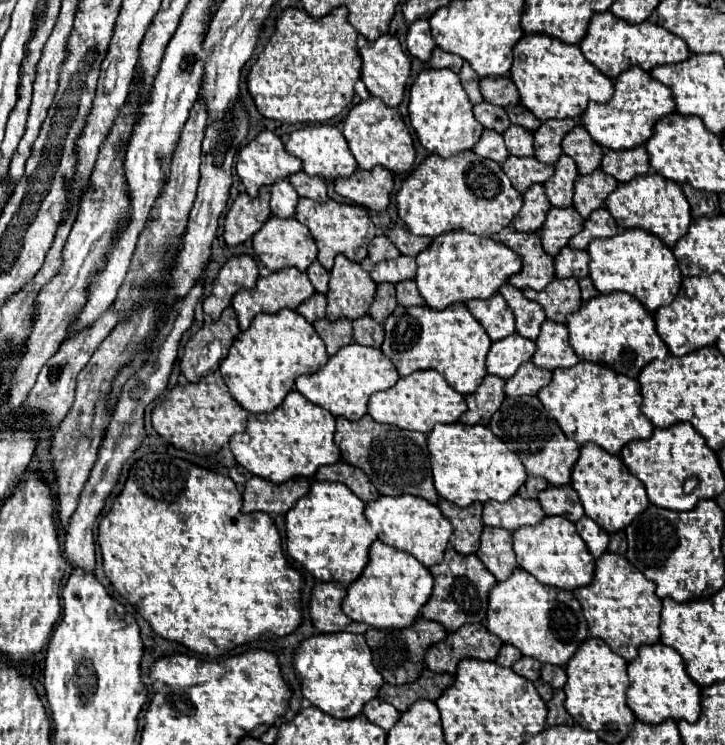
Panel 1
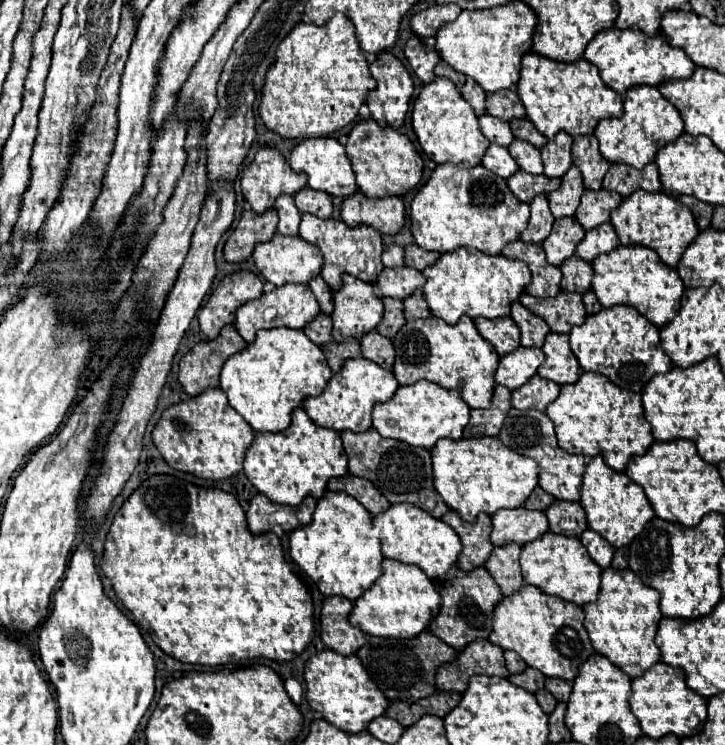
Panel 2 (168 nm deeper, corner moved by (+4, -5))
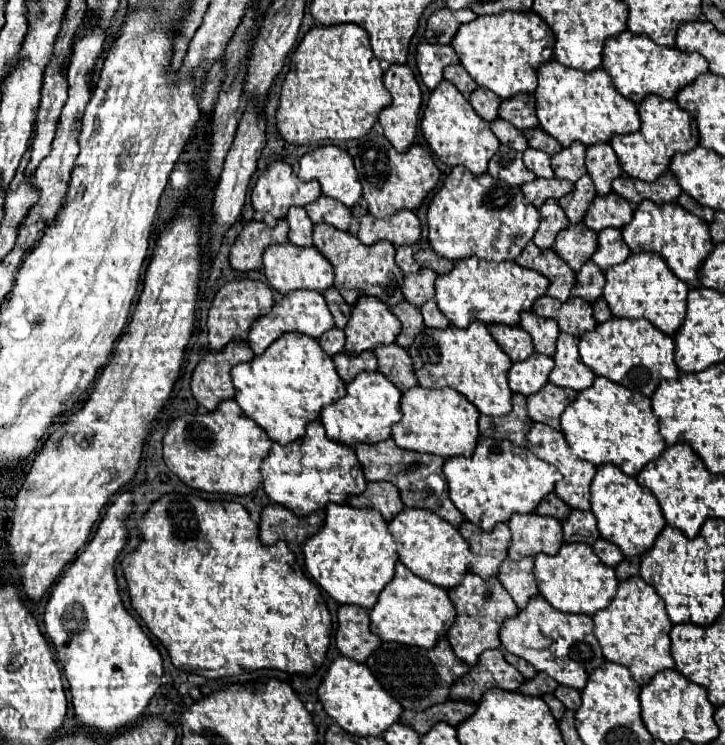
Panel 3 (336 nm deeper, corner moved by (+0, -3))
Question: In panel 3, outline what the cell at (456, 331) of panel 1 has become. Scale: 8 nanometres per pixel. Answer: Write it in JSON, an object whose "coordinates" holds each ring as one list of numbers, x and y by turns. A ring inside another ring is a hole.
{"coordinates":[[475,322,475,324,471,324,469,328,463,328,463,330,459,330,455,326,449,326,445,330,427,328,411,344,409,356,413,358,415,374,417,374,417,380,419,380,421,386,425,386,425,388,445,388,445,386,449,386,449,388,461,392,485,416,505,416,505,414,511,412,511,408,513,408,511,406,513,392,511,392,509,382,507,382,507,372,513,366,513,362,501,350,501,346,493,340,493,336,489,334,489,330,487,330,487,326,483,322]]}

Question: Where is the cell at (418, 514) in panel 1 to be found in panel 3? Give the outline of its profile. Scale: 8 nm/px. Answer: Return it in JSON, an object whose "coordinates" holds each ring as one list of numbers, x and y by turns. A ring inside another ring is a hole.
{"coordinates":[[405,508,389,522,389,532,397,542,399,560,407,568,411,568,417,576,445,590,451,590,461,584,473,554,469,550,469,544,461,536,461,532,455,526,451,526,447,520,439,518,429,510]]}

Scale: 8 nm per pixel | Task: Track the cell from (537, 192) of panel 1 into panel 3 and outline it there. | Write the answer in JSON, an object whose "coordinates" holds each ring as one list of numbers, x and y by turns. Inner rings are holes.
{"coordinates":[[547,200,541,208,539,208,539,214,541,214,541,226,533,238,533,242,543,248,543,250,549,250,553,248,555,244,555,236,565,230,565,226,569,226,569,220,565,216,565,212,561,210,561,206,555,202,555,200]]}

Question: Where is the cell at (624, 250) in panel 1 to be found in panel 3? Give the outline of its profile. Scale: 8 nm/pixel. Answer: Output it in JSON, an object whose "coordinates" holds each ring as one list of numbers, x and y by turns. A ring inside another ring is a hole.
{"coordinates":[[655,252,631,254,625,264,609,268,609,272,605,272,605,278,607,284,603,298,607,300,615,318,645,318,667,336,673,336,685,322,689,286,677,280,665,260,661,260,661,256,657,256]]}

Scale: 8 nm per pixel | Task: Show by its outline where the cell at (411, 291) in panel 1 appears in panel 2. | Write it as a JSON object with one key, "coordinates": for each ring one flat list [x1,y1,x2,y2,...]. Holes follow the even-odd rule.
{"coordinates":[[415,290,411,296,407,296,403,300,403,308,405,308,405,318,427,318,431,316,429,312,429,306,423,298,423,292,421,290]]}

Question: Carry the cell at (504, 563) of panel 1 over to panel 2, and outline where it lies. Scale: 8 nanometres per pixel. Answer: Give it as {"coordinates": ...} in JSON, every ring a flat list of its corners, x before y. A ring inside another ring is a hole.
{"coordinates":[[515,542,507,546,495,546,491,556,485,562,487,572,495,578,503,596,509,596,513,590,519,590,523,586,523,576,519,568,519,552,521,548]]}

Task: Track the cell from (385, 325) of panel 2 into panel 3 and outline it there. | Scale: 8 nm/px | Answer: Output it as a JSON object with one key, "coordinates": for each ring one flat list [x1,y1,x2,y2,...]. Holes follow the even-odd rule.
{"coordinates":[[409,302,397,304,397,308,393,308,391,312,393,312,393,314,401,320,401,324,403,324,403,330,401,330,399,338,397,338,397,344,399,344,401,348,409,348,409,346,413,344,415,336,425,330,423,316,421,316,419,308,413,306,413,304,409,304]]}

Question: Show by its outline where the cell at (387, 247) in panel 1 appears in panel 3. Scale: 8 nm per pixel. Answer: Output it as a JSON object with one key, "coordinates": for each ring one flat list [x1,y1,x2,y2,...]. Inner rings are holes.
{"coordinates":[[397,246,397,256,395,256,395,260,397,260,397,266,405,272,405,274,409,274,409,272,419,272,421,270,421,266,415,262,415,258,413,258,413,248,409,248,409,246]]}

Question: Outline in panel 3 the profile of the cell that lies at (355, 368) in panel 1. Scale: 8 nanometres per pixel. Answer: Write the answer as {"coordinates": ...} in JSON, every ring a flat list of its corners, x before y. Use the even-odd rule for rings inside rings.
{"coordinates":[[361,372,357,380,347,386,347,396,329,404,321,412,321,424,329,440,345,446,377,444,391,438,391,426,401,420,401,392,381,372]]}

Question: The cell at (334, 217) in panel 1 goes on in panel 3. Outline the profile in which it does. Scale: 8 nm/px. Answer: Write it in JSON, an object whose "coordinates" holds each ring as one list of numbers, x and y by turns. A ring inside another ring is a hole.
{"coordinates":[[317,224,313,230,315,248,333,264,335,268,335,288,345,298,347,304,355,304,361,296,375,296,385,302,389,308,403,302,403,272,395,264,395,246,389,242,377,242,373,246,361,244,359,238,349,232,341,232,337,228,329,228,329,224]]}

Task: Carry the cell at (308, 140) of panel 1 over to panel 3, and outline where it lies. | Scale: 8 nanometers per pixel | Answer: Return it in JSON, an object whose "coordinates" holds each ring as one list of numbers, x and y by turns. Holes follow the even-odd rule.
{"coordinates":[[321,146,301,158,299,178,317,180,323,194,353,208,361,198,361,182,347,150,339,146]]}

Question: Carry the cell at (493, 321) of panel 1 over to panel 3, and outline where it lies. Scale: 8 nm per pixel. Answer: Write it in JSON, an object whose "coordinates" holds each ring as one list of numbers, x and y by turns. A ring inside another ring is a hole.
{"coordinates":[[489,324,487,326,491,336,497,344,511,356,513,362,523,362,533,354,531,336,521,326,503,326,503,324]]}

